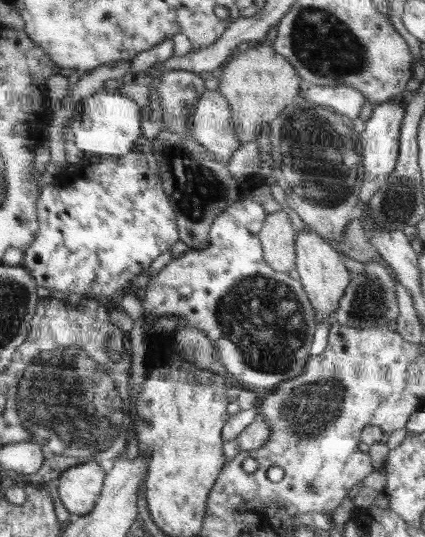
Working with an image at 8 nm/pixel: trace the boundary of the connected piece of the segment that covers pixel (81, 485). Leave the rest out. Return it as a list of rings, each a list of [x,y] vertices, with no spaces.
[[[94,460],[69,467],[56,480],[59,497],[73,517],[89,514],[100,499],[100,489],[105,483],[104,469]]]

